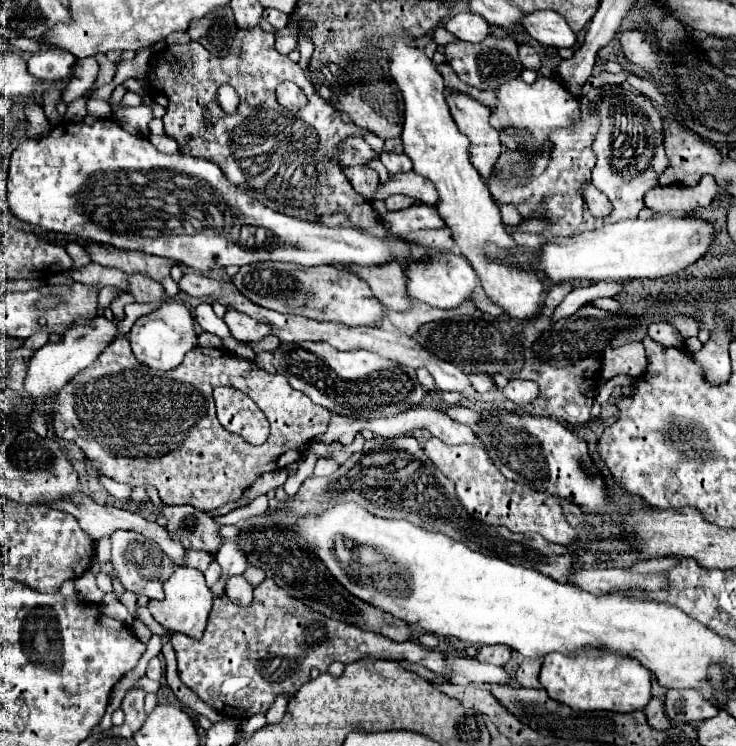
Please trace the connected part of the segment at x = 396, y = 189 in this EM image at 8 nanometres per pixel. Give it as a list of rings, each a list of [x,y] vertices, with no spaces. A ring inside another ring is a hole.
[[[400,172],[396,176],[390,176],[388,182],[380,184],[374,198],[372,200],[386,200],[394,194],[404,194],[404,196],[410,196],[418,202],[424,202],[428,206],[436,206],[436,188],[430,180],[426,180],[424,176],[416,174],[416,172]]]

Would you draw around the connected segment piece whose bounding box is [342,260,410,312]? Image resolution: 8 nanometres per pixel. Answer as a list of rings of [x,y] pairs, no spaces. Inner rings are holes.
[[[390,260],[386,264],[378,264],[376,268],[364,268],[358,264],[342,264],[346,270],[352,270],[360,280],[364,280],[372,294],[386,306],[398,312],[404,312],[410,308],[410,298],[404,292],[406,276],[402,266],[396,260]]]

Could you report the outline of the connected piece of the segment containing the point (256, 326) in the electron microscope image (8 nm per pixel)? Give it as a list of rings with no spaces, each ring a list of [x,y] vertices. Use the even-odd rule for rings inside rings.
[[[232,308],[224,314],[224,322],[228,324],[232,336],[242,342],[258,342],[266,334],[270,334],[270,328],[266,324],[260,324],[254,318],[250,318],[238,310],[232,310]]]

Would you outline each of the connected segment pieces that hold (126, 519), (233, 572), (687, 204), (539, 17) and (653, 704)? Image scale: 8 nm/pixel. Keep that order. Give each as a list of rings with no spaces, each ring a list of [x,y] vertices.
[[[74,494],[74,496],[66,498],[66,500],[56,500],[56,502],[46,504],[46,506],[56,508],[56,510],[64,510],[64,512],[68,512],[68,514],[74,514],[76,520],[80,522],[80,526],[84,528],[84,532],[88,532],[94,540],[100,540],[104,534],[112,534],[112,532],[116,532],[116,530],[136,530],[136,532],[140,532],[144,538],[154,540],[156,544],[160,544],[162,550],[174,560],[176,566],[184,566],[184,558],[186,558],[186,552],[188,552],[188,550],[180,544],[180,540],[174,540],[162,526],[158,526],[156,522],[148,522],[148,520],[142,518],[140,514],[134,514],[134,512],[128,512],[128,510],[120,510],[120,508],[100,506],[100,504],[96,504],[92,498],[82,496],[82,494],[78,494],[78,496]]]
[[[226,540],[222,544],[222,548],[216,554],[216,562],[222,566],[222,576],[210,590],[216,596],[226,596],[226,592],[224,592],[226,580],[230,576],[242,576],[246,572],[246,568],[248,568],[248,562],[244,560],[244,554],[236,548],[236,542],[232,542],[232,540]]]
[[[704,176],[704,180],[694,186],[658,186],[644,196],[644,206],[658,214],[674,214],[684,216],[696,208],[706,208],[710,202],[718,196],[716,184],[710,176]]]
[[[552,10],[532,12],[524,16],[524,20],[520,20],[520,26],[530,38],[544,46],[572,48],[576,42],[576,34],[568,28],[566,20]]]
[[[652,698],[648,702],[648,706],[644,708],[644,714],[646,714],[648,724],[654,730],[668,730],[670,728],[670,720],[668,720],[668,716],[664,712],[664,706],[662,706],[662,700],[660,698]]]

